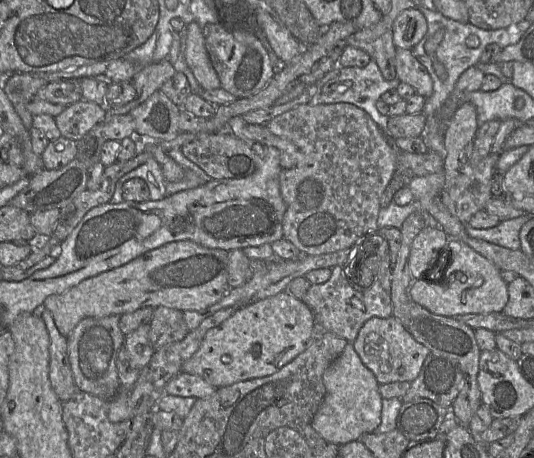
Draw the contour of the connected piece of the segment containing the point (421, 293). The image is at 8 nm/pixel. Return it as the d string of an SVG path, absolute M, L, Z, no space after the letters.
M449 238L448 245L452 251L447 261L444 262L443 268L436 275L432 274L430 280L416 279L410 287L410 298L413 302L419 304L429 312L435 315L454 317L464 314L489 314L500 313L508 301L508 284L501 277L501 270L488 259L475 252L465 243Z

